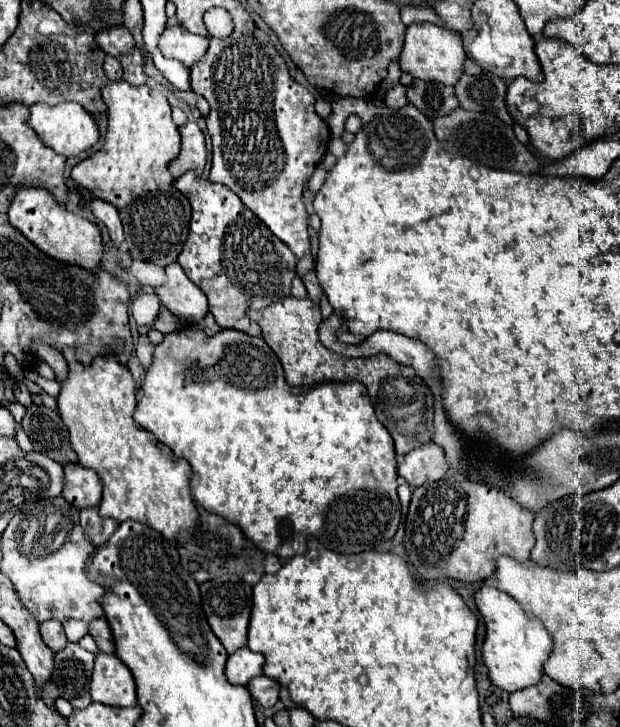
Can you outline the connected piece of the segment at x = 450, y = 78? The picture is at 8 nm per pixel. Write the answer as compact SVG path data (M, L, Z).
M423 22L423 24L411 24L405 34L405 46L401 52L401 70L409 72L415 78L421 80L437 80L443 84L457 84L457 80L463 74L463 62L465 52L461 46L461 34L447 30L443 26Z

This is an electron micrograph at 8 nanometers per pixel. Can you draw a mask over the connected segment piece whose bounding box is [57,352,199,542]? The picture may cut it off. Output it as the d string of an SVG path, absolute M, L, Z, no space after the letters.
M63 352L63 356L69 364L69 376L57 396L59 416L69 428L79 464L93 468L103 480L99 514L119 524L125 520L141 522L169 542L177 542L183 530L199 524L199 512L189 490L191 466L161 450L157 440L133 422L135 382L127 366L121 366L115 356L107 356L83 368L75 364L75 352Z

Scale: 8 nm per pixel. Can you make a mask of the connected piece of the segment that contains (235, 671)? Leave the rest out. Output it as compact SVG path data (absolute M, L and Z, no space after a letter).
M239 648L227 658L227 680L231 684L241 684L245 686L251 678L263 674L263 662L265 658L257 652L251 652L249 648Z

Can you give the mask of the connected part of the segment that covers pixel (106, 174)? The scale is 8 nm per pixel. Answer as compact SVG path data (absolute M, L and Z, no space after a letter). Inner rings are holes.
M125 80L109 82L101 88L101 94L109 116L103 148L79 162L71 170L71 178L91 190L93 196L115 204L133 258L167 266L181 254L191 218L189 200L175 190L175 180L167 170L167 164L181 148L179 130L171 120L171 106L163 92L147 84L131 86Z

